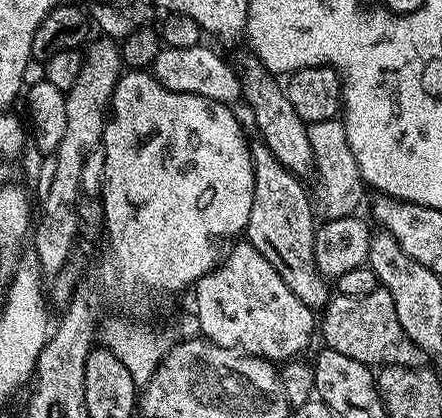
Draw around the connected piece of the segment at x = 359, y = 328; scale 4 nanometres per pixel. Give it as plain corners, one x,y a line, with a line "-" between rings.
376,290
368,293
368,297
344,297
335,294
326,304
320,315
320,339
327,348
336,353
344,353
344,357
352,357
352,361
360,361
367,365
400,365
401,367
423,366
424,356
412,340
404,333
400,321
396,317
396,305
387,291

